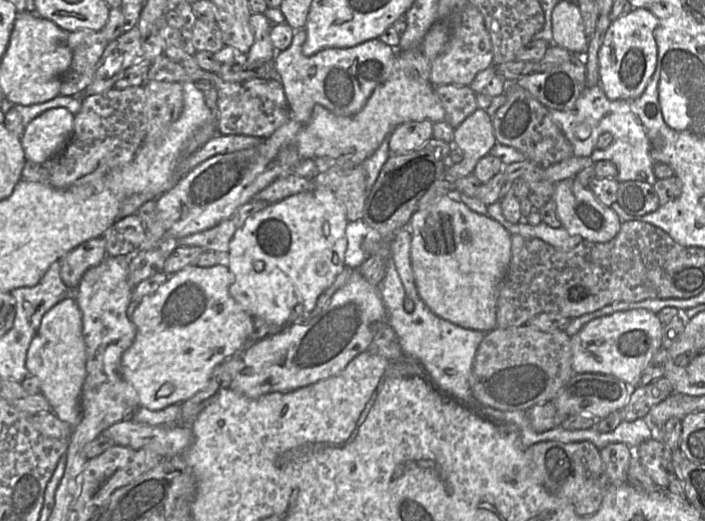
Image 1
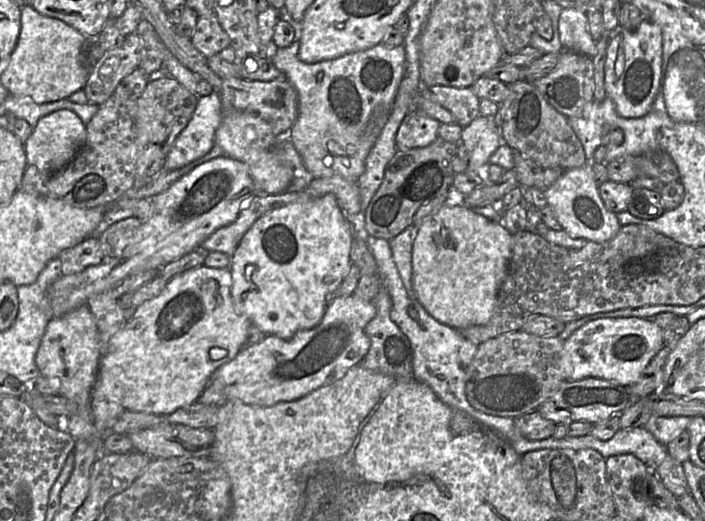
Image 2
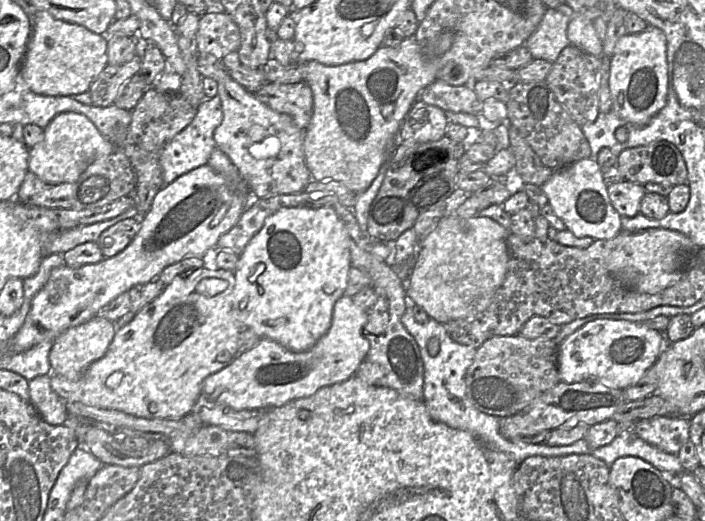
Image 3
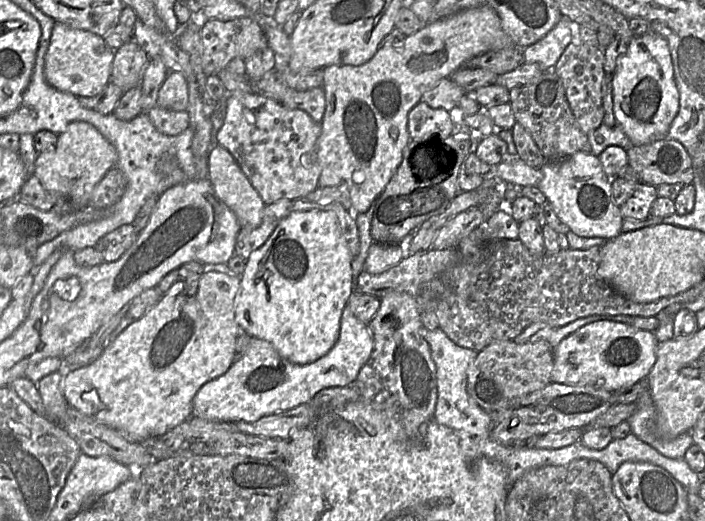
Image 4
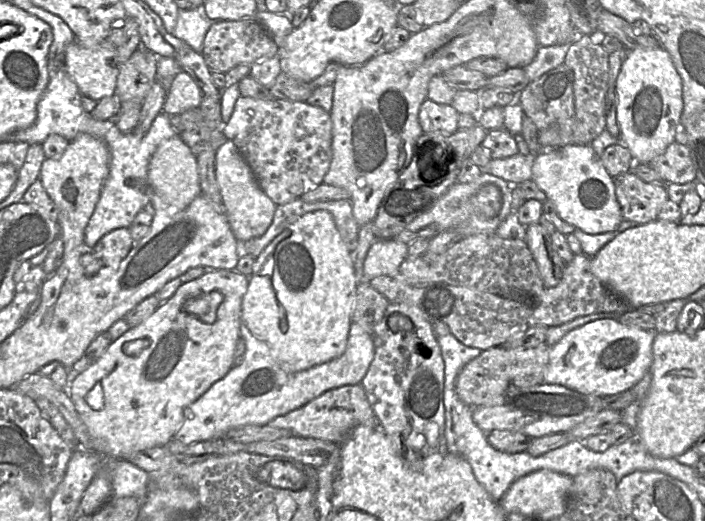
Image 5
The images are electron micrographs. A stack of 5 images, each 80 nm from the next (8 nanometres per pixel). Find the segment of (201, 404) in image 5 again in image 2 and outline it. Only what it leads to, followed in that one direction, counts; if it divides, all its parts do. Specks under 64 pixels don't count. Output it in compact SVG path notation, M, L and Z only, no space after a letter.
M355 294L337 297L329 302L321 322L316 327L301 330L290 339L266 335L260 343L244 347L233 360L217 369L210 381L219 380L222 383L225 400L240 400L247 405L268 407L300 399L340 380L351 368L361 363L370 348L370 339L365 333L365 327L375 315L374 302L363 300Z

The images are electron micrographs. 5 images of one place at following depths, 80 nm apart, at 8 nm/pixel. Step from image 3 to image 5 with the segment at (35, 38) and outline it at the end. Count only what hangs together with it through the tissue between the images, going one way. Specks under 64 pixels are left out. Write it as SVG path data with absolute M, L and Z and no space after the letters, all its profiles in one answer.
M76 41L67 46L65 69L82 96L98 102L116 94L115 48L109 41L93 48L84 48Z

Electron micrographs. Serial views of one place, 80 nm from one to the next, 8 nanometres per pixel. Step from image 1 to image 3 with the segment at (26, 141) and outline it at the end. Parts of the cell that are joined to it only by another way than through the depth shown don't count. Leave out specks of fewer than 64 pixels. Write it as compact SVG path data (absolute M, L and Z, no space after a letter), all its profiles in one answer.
M62 112L43 128L43 138L28 152L28 168L46 184L73 183L99 155L108 155L114 144L84 115Z

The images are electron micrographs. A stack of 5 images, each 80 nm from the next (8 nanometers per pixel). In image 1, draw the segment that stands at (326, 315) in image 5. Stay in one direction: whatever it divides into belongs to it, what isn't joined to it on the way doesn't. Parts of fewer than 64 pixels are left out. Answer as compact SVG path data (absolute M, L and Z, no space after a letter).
M316 186L272 203L249 217L229 244L227 267L233 275L229 287L231 297L253 317L267 321L271 328L286 328L311 318L319 296L333 285L345 268L348 223L338 198L329 189Z

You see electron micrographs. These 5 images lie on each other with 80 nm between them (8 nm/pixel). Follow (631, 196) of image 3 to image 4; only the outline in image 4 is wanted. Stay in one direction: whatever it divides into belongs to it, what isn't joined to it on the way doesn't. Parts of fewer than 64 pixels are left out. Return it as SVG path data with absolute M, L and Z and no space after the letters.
M611 178L612 195L625 219L643 220L649 217L652 203L658 197L656 186Z

